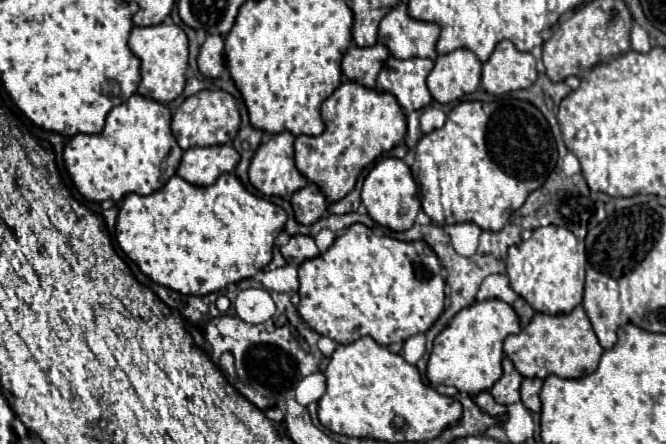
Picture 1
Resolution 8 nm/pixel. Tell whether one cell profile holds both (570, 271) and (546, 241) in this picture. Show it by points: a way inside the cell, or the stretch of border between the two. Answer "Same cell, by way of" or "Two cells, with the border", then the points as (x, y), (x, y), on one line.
Same cell, by way of (572, 267)

